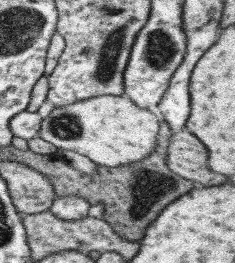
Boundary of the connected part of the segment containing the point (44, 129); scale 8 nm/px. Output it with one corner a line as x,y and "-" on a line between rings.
100,95
67,106
52,108
40,122
37,137
58,150
56,155
82,174
96,174
96,165
111,169
146,159
154,149
158,119
148,109
138,107
129,97

